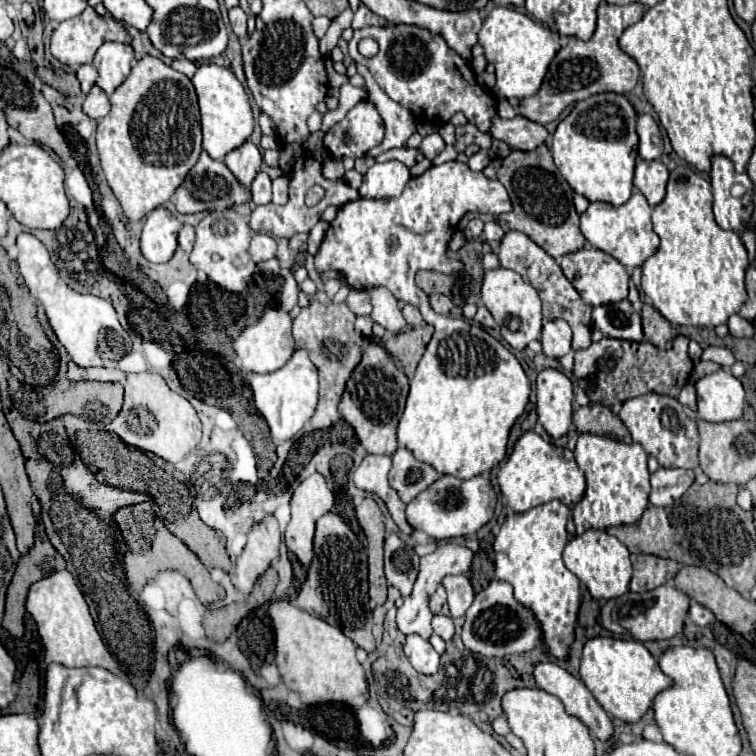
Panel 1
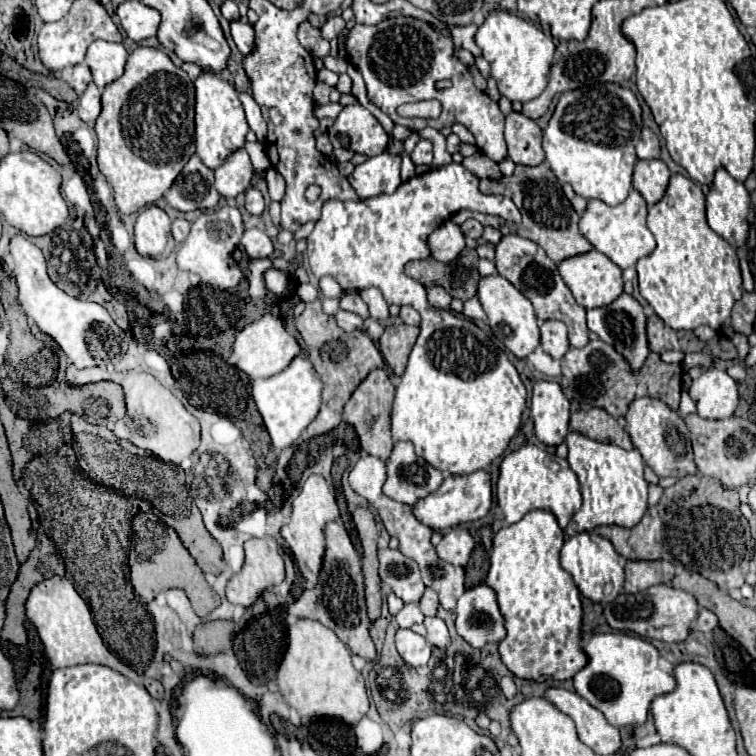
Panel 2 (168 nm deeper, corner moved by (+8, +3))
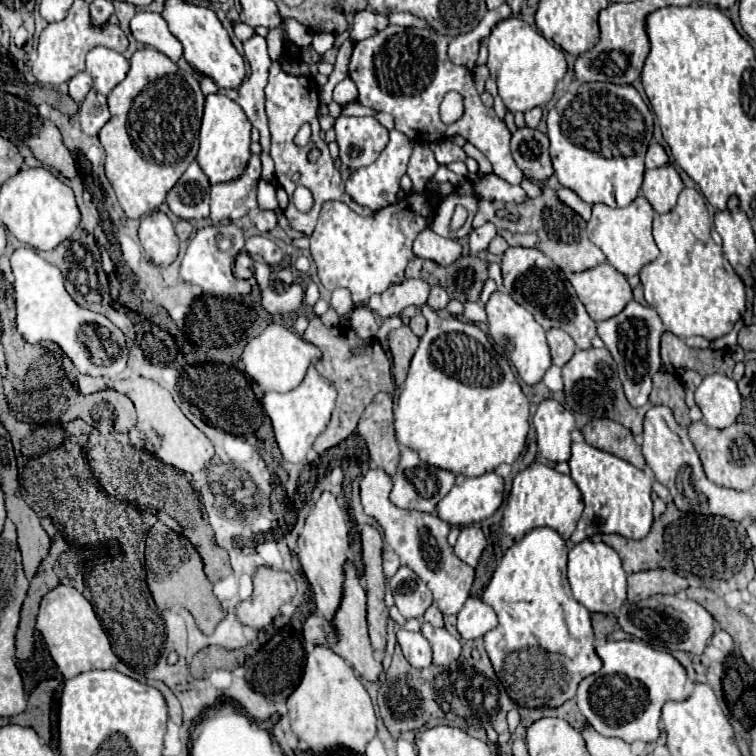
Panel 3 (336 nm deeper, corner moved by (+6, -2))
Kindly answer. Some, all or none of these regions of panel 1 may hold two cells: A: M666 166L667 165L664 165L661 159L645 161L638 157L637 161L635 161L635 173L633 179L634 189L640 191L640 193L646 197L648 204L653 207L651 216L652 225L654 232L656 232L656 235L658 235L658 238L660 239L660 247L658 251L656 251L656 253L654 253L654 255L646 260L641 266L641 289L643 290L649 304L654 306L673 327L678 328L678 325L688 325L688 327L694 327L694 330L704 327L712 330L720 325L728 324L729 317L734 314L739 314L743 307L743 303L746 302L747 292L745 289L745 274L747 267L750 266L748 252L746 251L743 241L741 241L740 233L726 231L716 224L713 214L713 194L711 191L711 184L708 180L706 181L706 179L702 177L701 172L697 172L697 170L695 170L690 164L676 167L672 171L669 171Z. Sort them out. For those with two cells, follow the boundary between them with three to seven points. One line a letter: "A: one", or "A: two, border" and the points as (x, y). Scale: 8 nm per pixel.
A: two, border (670, 171), (665, 187), (665, 195), (653, 208)

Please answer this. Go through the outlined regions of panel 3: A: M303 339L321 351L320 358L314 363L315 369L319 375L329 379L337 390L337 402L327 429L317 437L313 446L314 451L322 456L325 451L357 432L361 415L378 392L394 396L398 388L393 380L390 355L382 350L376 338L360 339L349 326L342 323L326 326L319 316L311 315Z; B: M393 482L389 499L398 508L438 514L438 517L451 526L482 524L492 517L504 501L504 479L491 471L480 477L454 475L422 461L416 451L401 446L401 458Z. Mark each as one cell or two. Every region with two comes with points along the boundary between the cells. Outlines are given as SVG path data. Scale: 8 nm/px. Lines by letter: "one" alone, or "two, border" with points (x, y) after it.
A: one
B: two, border (457, 475), (451, 488), (437, 503), (437, 513)

